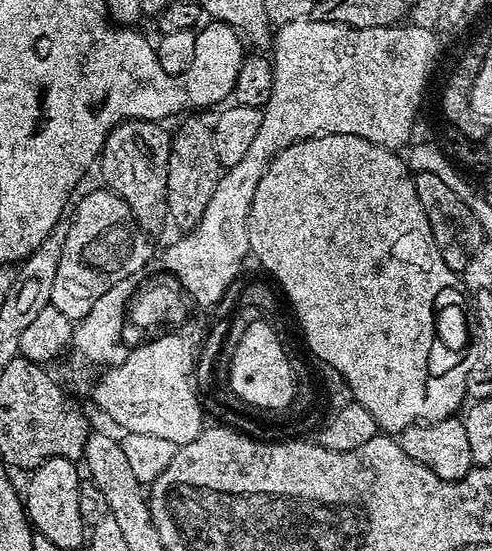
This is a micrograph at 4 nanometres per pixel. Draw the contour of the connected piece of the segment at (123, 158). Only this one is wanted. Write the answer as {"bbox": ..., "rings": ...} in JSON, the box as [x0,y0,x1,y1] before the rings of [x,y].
{"bbox":[97,120,172,234],"rings":[[[122,120],[105,138],[103,150],[99,153],[97,161],[97,168],[103,171],[102,183],[127,203],[139,227],[148,234],[161,231],[163,220],[168,219],[167,175],[169,174],[172,133],[166,132],[163,127],[162,123],[154,120]]]}

